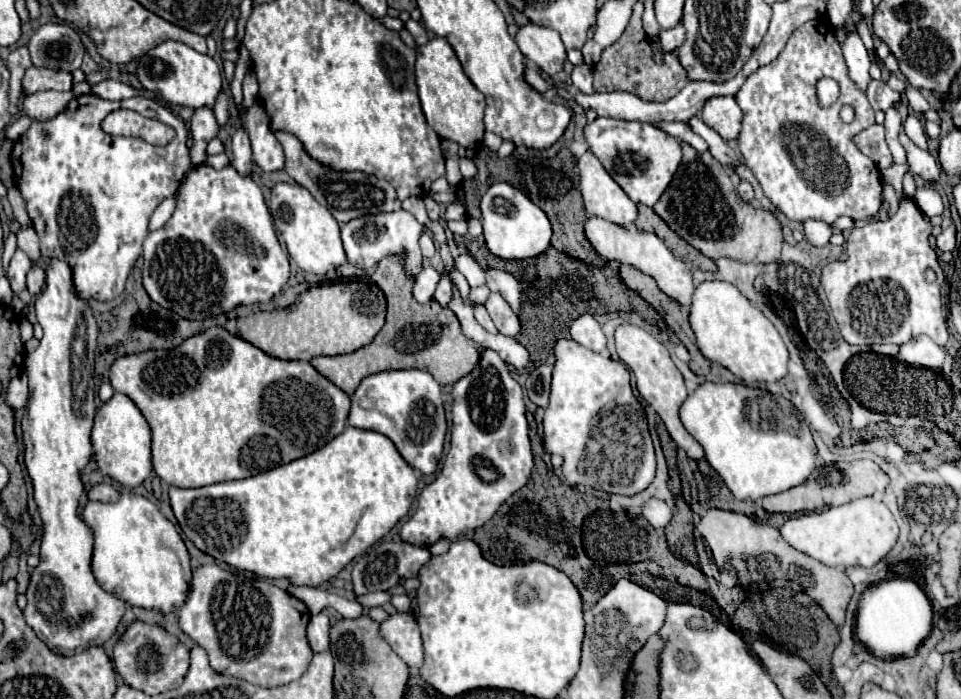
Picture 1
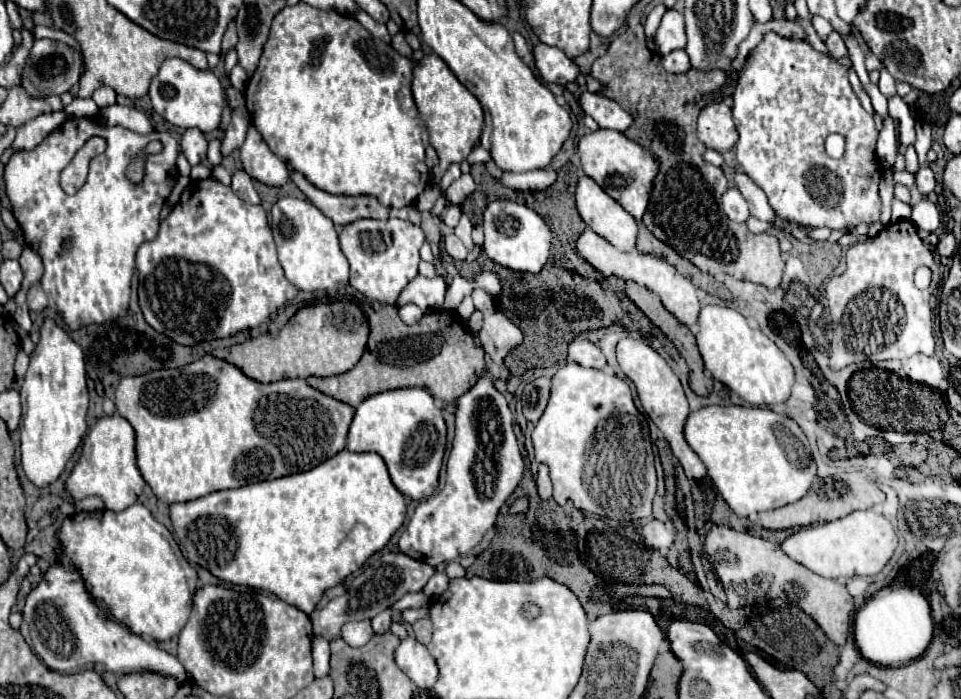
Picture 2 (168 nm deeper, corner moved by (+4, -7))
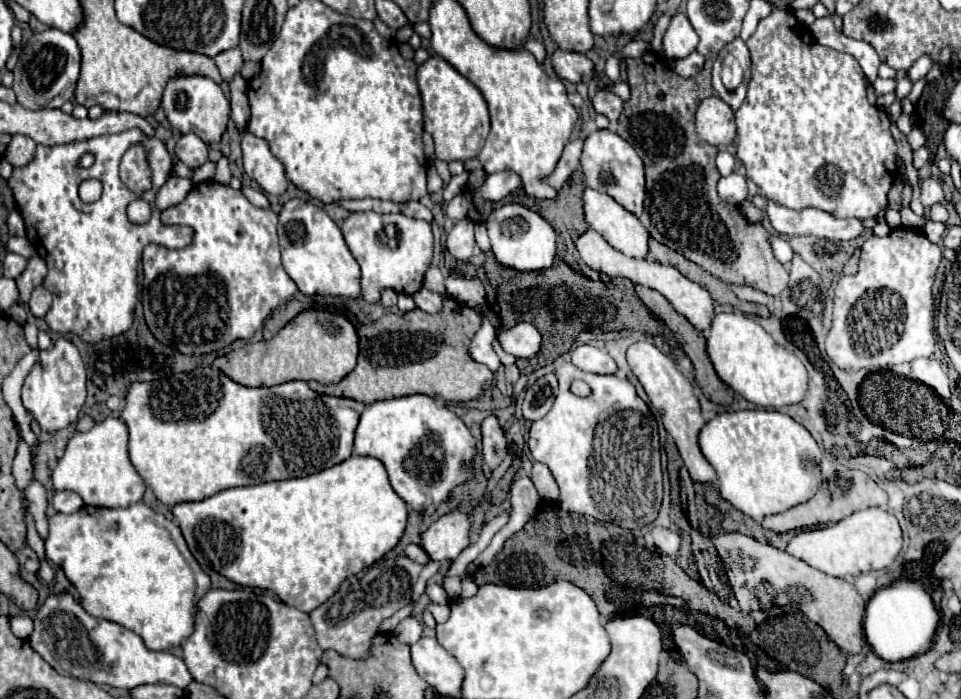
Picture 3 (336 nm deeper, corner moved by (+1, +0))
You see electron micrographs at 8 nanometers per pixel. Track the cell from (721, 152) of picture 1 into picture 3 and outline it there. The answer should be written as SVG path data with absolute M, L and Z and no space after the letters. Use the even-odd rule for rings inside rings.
M762 195L754 197L754 205L766 209L772 227L782 235L812 235L830 241L850 241L866 233L862 219L836 219L820 209L794 211L780 207Z

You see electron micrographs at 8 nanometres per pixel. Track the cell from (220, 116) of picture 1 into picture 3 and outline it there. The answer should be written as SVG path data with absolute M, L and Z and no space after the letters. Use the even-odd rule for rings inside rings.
M204 163L202 167L198 167L194 173L192 173L192 177L190 177L190 181L192 181L192 185L198 185L198 183L204 183L204 181L210 181L214 177L214 163Z

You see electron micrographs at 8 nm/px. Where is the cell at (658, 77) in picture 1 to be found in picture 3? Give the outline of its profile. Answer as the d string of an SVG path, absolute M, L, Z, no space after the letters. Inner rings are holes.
M646 53L638 59L626 59L626 67L628 67L628 85L632 89L632 97L630 101L624 103L624 111L618 119L616 133L634 147L634 151L640 155L644 163L646 199L644 199L644 213L640 215L640 221L648 229L650 237L674 249L676 253L684 255L686 259L694 261L704 271L712 273L714 277L718 277L728 285L740 283L740 285L750 285L752 289L758 289L772 297L780 295L788 287L788 269L774 259L768 243L770 233L762 225L748 223L738 209L732 209L718 197L716 183L720 179L720 173L714 165L718 149L702 143L696 135L694 113L700 101L704 97L712 97L714 93L710 85L712 59L708 59L704 69L692 79L684 79L676 75L668 65L664 65L664 59L656 53Z

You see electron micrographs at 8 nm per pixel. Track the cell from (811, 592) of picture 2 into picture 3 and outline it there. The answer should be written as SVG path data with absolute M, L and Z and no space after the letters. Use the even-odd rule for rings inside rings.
M742 533L720 535L714 539L714 547L724 563L730 587L744 613L760 609L764 611L774 605L778 607L794 605L810 621L820 625L844 653L856 655L862 651L864 645L862 619L866 601L860 597L860 593L852 583L838 577L830 577L810 567L808 563L792 557L790 553L780 551L768 543L758 543L756 539L746 537Z

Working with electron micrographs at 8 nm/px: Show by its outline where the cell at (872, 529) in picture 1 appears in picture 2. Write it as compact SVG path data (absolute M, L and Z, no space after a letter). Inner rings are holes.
M855 510L839 520L803 526L781 544L783 552L811 572L825 578L873 576L889 562L897 548L897 534L891 522L873 510Z

